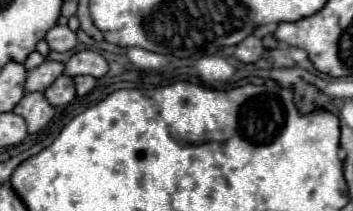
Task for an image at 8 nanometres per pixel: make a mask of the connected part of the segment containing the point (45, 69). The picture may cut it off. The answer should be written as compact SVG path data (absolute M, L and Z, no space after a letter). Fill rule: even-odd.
M44 61L40 67L28 71L28 79L26 79L26 91L46 91L46 87L50 87L54 83L54 79L58 79L58 75L64 73L64 63L60 61Z

